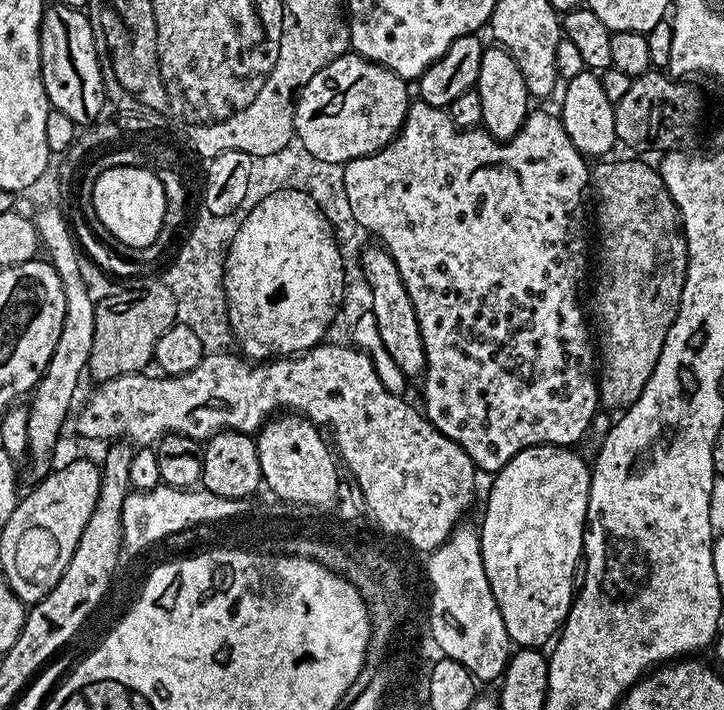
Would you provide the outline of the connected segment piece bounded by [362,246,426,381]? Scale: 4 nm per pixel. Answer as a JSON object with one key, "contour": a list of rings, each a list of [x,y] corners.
{"contour":[[[383,246],[365,247],[362,252],[362,278],[370,286],[370,294],[374,294],[372,313],[378,326],[378,335],[382,343],[394,358],[398,370],[409,380],[419,381],[424,375],[426,350],[422,342],[422,330],[418,326],[418,314],[414,310],[414,302],[410,302],[410,294],[402,282],[402,274],[394,262],[394,258]]]}

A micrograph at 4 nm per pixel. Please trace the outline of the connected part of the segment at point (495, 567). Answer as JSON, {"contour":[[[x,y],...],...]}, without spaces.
{"contour":[[[539,444],[533,448],[524,448],[506,466],[491,477],[492,489],[488,492],[488,501],[484,504],[484,521],[478,524],[480,533],[480,553],[482,554],[482,566],[486,570],[486,578],[490,582],[490,590],[494,594],[494,602],[498,602],[498,610],[502,614],[502,622],[506,626],[506,634],[513,645],[521,648],[539,648],[545,647],[544,643],[551,641],[564,626],[564,619],[572,608],[574,599],[574,584],[572,588],[572,579],[577,579],[578,565],[582,560],[584,551],[584,521],[586,520],[586,510],[588,509],[588,495],[590,494],[590,482],[592,474],[589,461],[583,460],[576,453],[577,449],[572,446],[562,444]]]}

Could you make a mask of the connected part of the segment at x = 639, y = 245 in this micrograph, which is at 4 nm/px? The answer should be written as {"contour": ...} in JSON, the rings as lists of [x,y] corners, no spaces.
{"contour":[[[609,159],[597,163],[600,165],[590,172],[591,187],[596,187],[596,228],[600,231],[600,269],[592,288],[592,312],[604,335],[598,340],[598,404],[601,409],[629,408],[638,402],[642,390],[646,390],[658,354],[662,354],[666,334],[678,314],[688,269],[688,243],[678,206],[670,190],[666,190],[666,182],[662,182],[659,171],[644,161],[647,159],[636,159],[640,160]]]}

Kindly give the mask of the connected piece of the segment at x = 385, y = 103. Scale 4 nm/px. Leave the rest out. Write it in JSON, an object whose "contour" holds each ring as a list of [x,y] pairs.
{"contour":[[[345,54],[339,56],[334,62],[330,62],[322,70],[318,70],[318,74],[314,74],[314,78],[310,78],[310,82],[306,82],[306,86],[301,88],[298,93],[296,106],[296,127],[294,129],[295,139],[302,142],[302,146],[306,146],[306,150],[310,150],[310,154],[314,154],[314,158],[322,158],[322,162],[334,162],[335,164],[347,164],[349,160],[357,160],[360,156],[371,156],[373,152],[379,152],[381,148],[392,141],[397,136],[400,129],[404,126],[404,116],[408,112],[410,97],[408,97],[409,85],[400,76],[395,76],[391,70],[384,68],[380,64],[375,64],[372,60],[367,60],[365,56],[355,54]]]}

